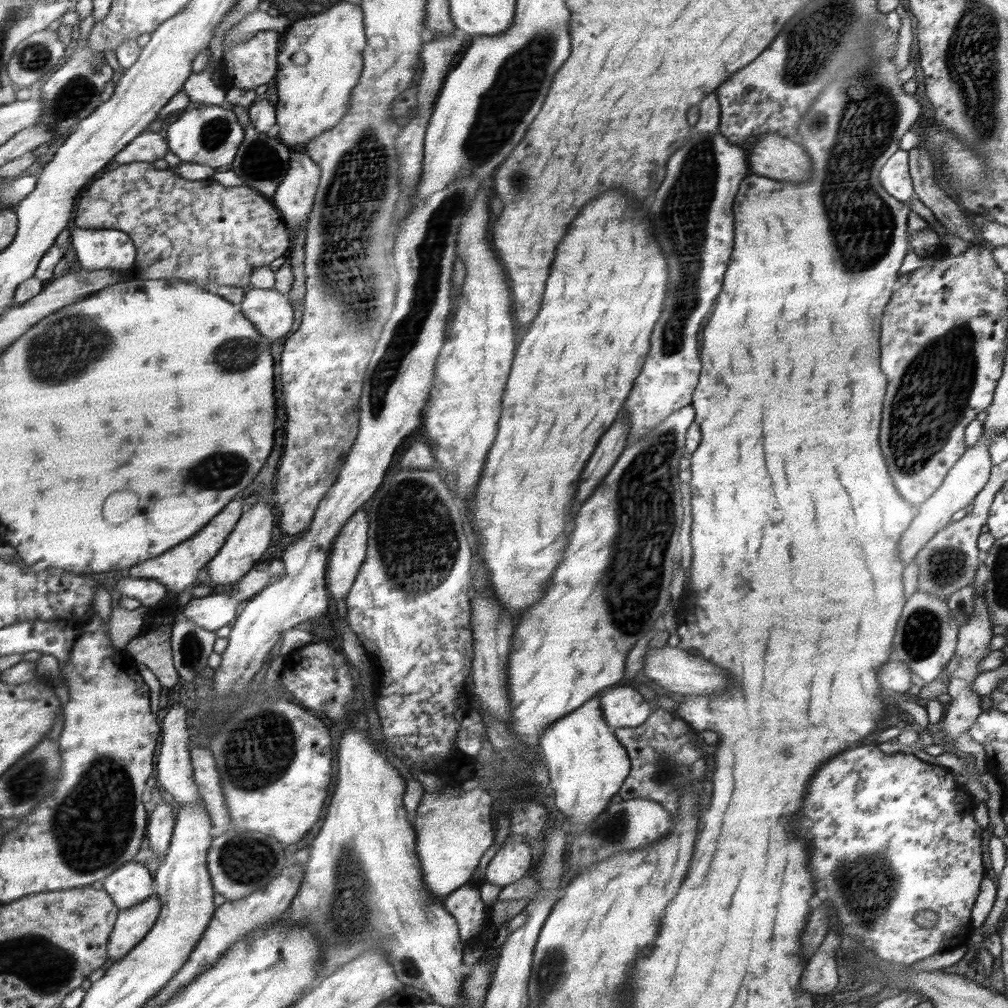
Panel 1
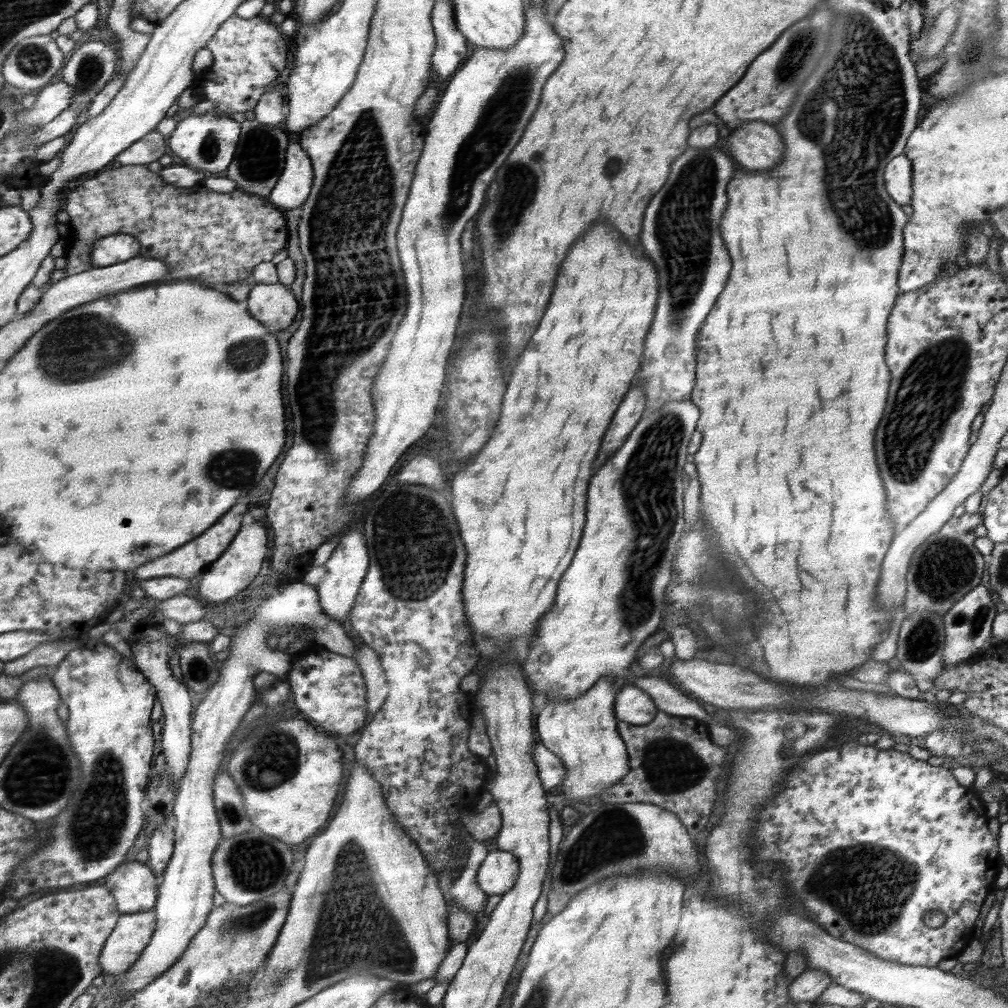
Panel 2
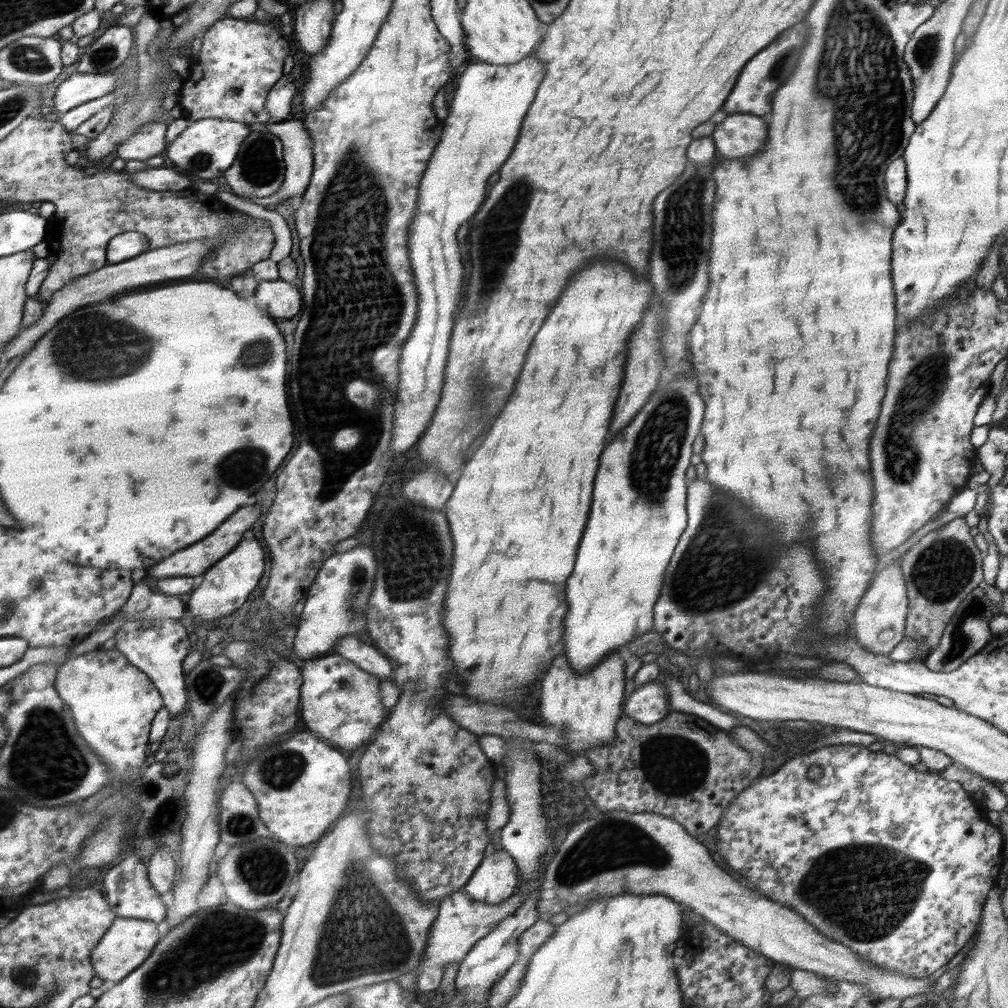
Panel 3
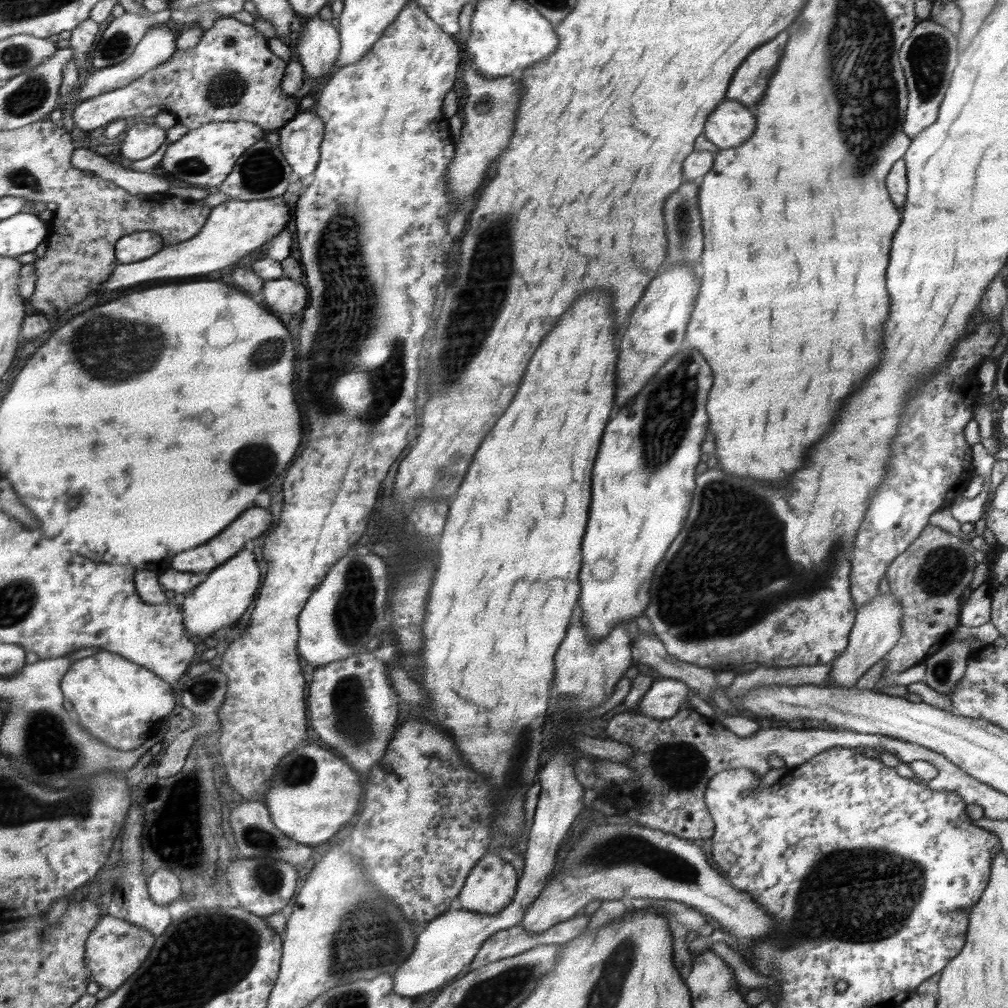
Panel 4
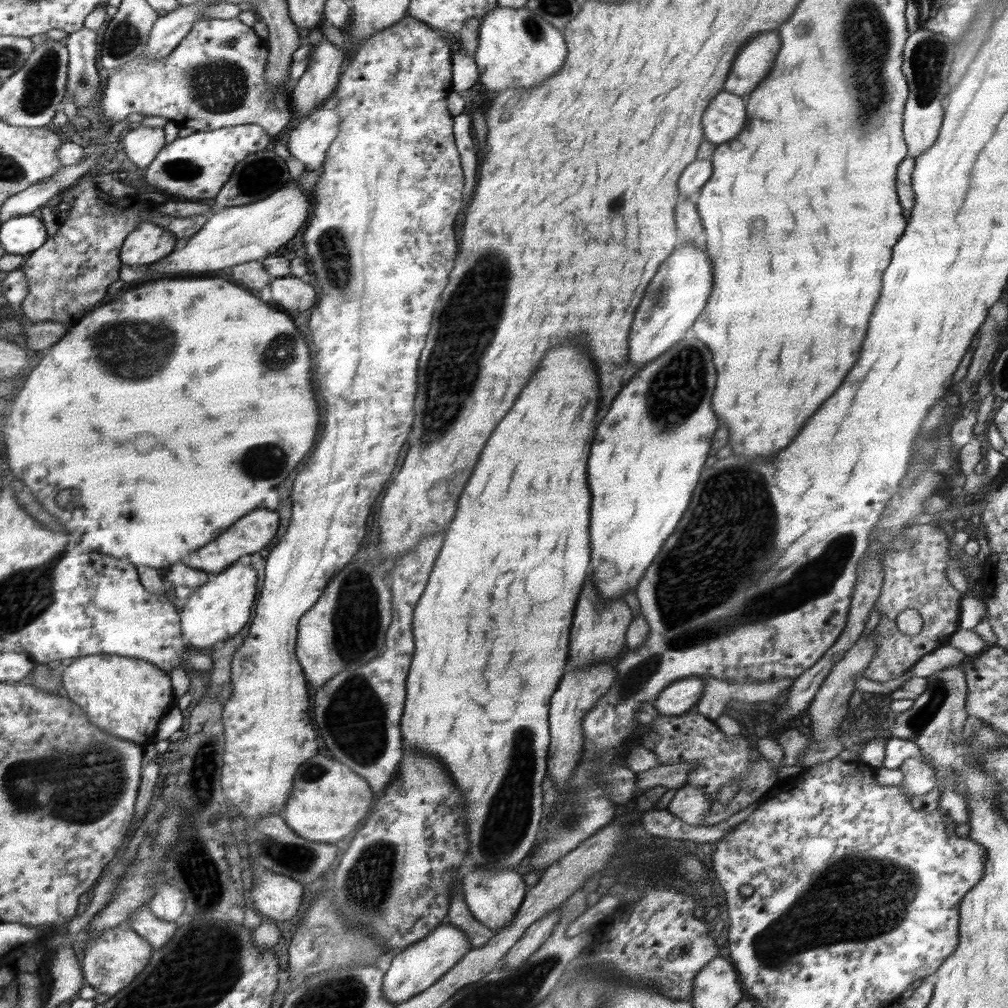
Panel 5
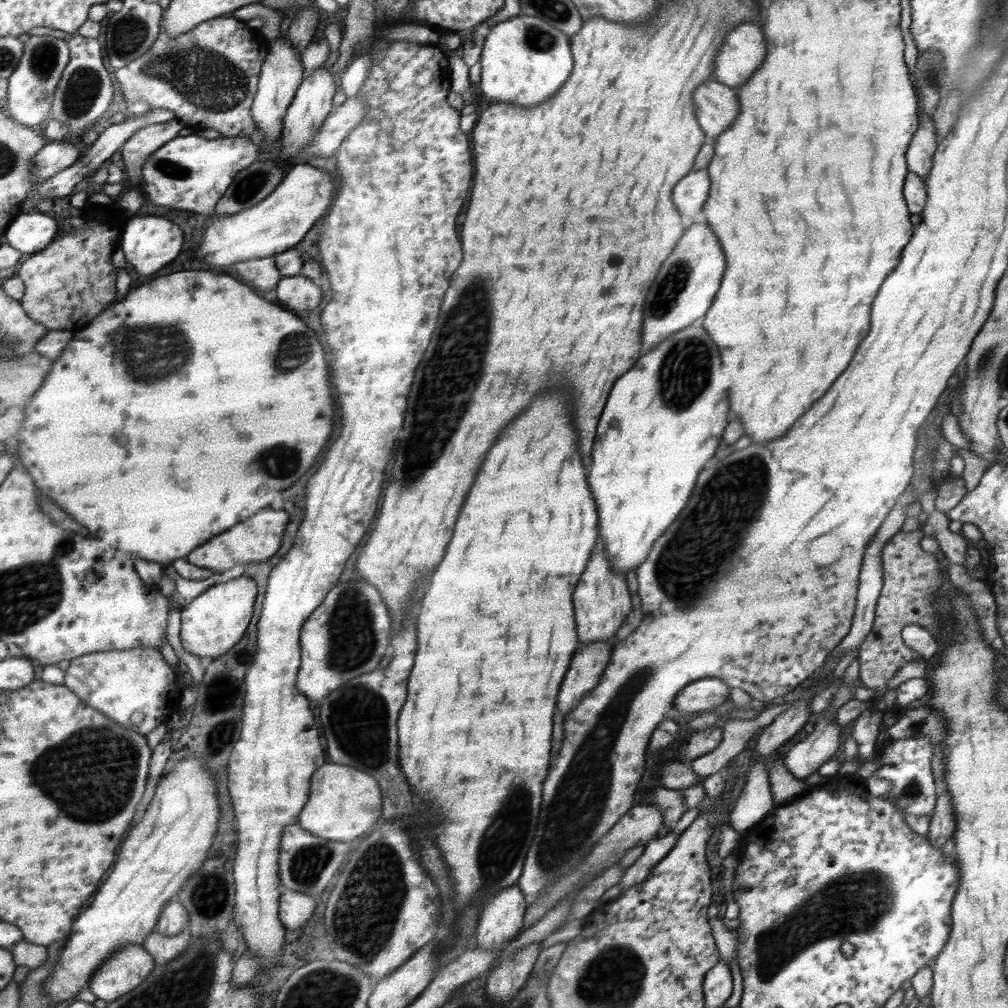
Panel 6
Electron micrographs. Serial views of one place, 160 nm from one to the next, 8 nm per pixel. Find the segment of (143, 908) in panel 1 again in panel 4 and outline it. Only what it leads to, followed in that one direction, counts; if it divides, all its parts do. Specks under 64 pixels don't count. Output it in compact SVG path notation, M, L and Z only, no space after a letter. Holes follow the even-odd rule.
M110 914L102 916L86 942L86 965L91 971L92 982L96 982L102 989L114 992L147 960L155 940L155 935L142 926L136 926L135 923Z

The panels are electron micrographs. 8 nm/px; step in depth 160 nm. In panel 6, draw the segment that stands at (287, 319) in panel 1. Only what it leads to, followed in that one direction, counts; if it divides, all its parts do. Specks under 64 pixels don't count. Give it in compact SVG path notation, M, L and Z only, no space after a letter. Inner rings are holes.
M303 274L281 278L275 290L276 300L286 302L286 306L296 310L316 308L322 300L320 288Z

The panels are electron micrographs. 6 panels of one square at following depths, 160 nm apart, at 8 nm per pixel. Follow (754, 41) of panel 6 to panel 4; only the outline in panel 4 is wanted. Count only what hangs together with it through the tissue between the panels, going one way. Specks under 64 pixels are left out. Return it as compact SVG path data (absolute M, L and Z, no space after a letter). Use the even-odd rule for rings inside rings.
M780 32L776 38L768 40L764 46L752 50L748 58L742 62L740 70L732 76L732 82L728 86L726 98L738 100L744 106L756 104L768 86L768 80L772 78L780 54L784 54L784 46L788 42L788 32Z

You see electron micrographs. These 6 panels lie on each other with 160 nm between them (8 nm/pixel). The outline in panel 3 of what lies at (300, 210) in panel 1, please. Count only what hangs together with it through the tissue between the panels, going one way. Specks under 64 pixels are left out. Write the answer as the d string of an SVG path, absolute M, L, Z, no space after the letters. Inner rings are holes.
M294 117L276 122L269 122L268 128L270 132L280 138L283 144L283 160L285 163L284 182L281 187L272 195L266 198L244 198L244 200L270 208L271 204L279 204L286 199L298 200L299 197L307 190L307 186L314 176L314 154L313 154L313 138L311 132L304 124L302 117Z

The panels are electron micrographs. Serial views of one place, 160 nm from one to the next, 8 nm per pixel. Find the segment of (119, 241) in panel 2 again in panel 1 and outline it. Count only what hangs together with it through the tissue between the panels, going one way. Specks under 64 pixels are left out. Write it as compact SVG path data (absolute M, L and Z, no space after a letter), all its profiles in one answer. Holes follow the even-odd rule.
M72 227L70 230L71 258L78 260L82 264L82 268L86 268L86 270L112 268L112 270L126 272L123 275L128 276L128 268L135 264L136 250L134 250L134 244L132 244L132 240L128 238L126 232L120 232L120 230L82 230L78 227Z

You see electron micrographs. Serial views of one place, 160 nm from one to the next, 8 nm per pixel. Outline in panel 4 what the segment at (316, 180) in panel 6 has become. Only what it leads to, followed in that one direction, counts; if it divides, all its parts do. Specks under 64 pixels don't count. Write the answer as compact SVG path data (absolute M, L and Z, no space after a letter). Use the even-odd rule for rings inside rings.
M228 199L211 209L208 217L208 226L200 230L200 234L190 238L188 242L168 246L156 258L146 258L144 262L119 264L120 270L115 270L109 280L100 287L100 290L110 292L118 288L136 286L148 280L164 280L164 278L184 278L184 276L200 276L220 268L231 268L240 262L240 259L260 250L266 243L274 241L290 220L290 210L284 201L274 203L272 199L257 201L240 201Z

